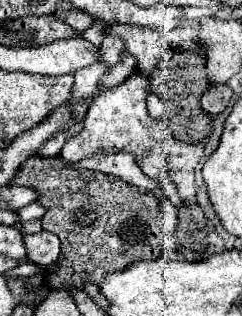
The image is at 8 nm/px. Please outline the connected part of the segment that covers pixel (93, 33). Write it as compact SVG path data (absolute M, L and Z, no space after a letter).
M94 21L92 27L82 33L82 37L84 37L86 41L90 41L94 47L100 47L102 41L104 41L104 29L102 29L102 25L100 25L98 21Z

